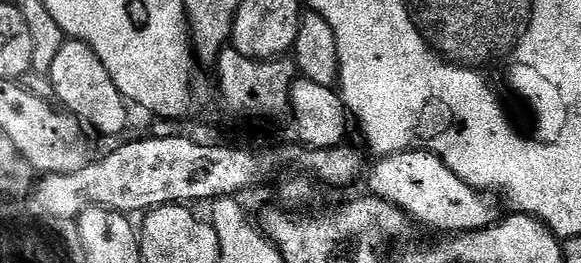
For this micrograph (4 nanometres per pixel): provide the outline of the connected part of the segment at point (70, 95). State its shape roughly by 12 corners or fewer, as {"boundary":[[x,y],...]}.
{"boundary":[[65,40],[46,77],[55,100],[104,137],[127,127],[102,59]]}

